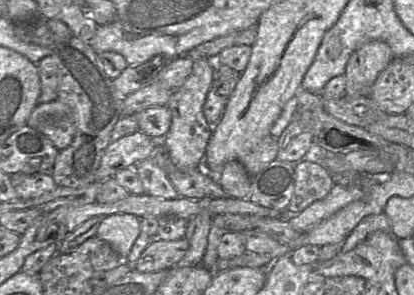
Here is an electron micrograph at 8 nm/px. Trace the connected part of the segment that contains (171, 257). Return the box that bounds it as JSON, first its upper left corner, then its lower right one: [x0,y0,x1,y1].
[132,237,189,272]

